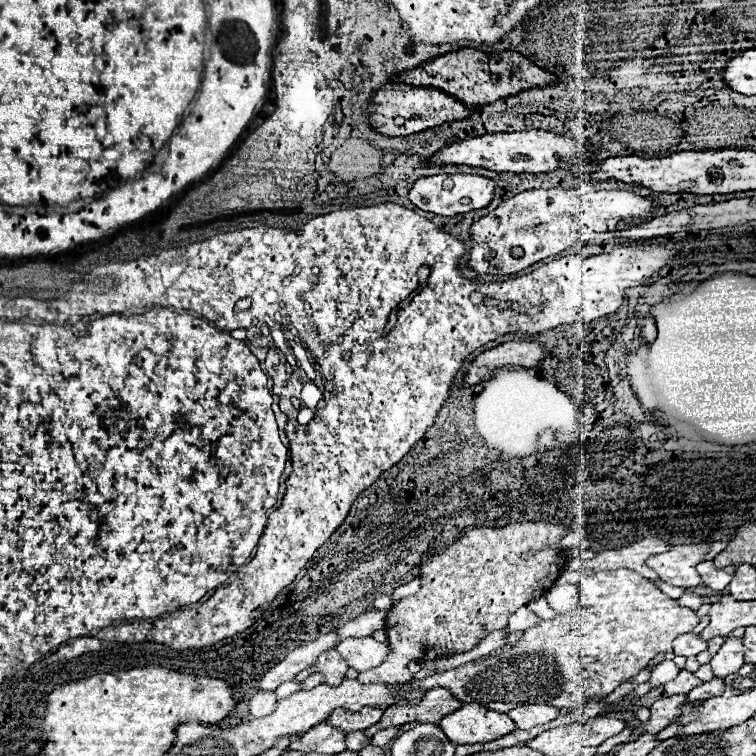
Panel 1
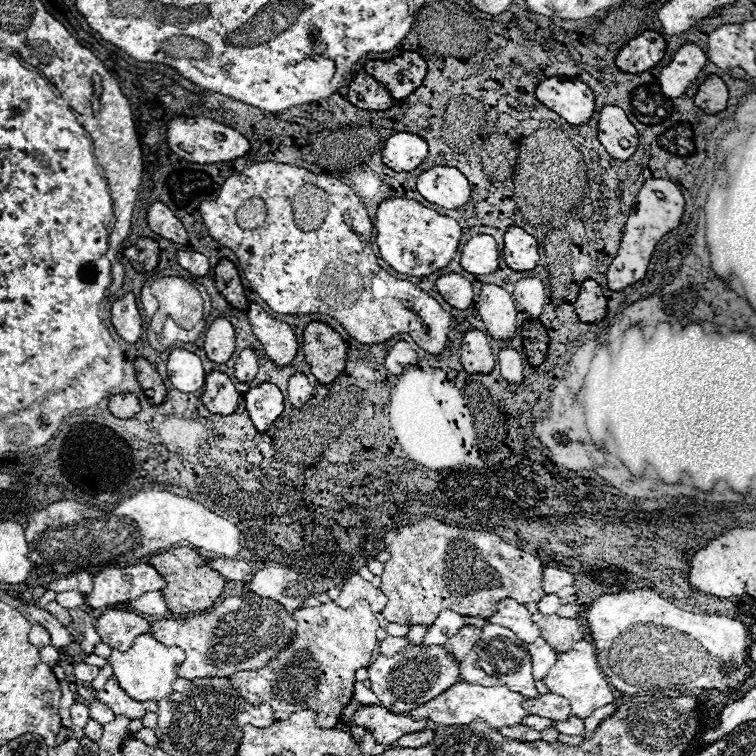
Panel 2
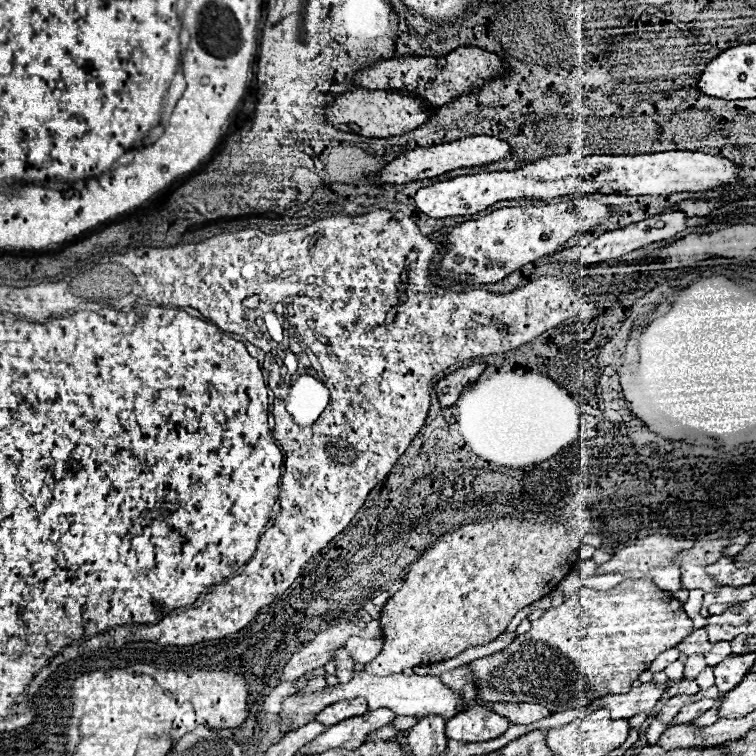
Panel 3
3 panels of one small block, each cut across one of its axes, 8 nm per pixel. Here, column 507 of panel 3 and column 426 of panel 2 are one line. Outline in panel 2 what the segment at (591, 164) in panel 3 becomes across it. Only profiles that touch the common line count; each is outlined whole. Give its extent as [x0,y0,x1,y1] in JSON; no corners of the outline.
[416,166,472,210]

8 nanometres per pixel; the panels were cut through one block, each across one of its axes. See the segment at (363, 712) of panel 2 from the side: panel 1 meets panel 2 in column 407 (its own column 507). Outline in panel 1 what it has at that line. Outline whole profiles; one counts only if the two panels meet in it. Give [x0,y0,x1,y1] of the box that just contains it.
[438,704,516,746]

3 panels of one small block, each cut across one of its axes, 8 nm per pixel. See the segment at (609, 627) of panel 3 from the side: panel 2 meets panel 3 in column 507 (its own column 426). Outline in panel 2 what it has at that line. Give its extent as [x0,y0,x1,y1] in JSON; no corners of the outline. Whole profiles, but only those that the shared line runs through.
[368,646,460,712]

